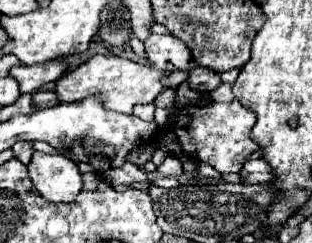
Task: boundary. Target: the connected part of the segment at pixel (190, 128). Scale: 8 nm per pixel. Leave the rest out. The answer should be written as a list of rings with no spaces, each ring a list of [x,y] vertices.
[[[237,100],[233,102],[209,102],[205,106],[187,106],[179,110],[173,122],[175,140],[181,144],[183,152],[197,162],[213,166],[217,172],[239,172],[259,146],[251,140],[251,128],[255,124],[255,112],[243,108]]]

